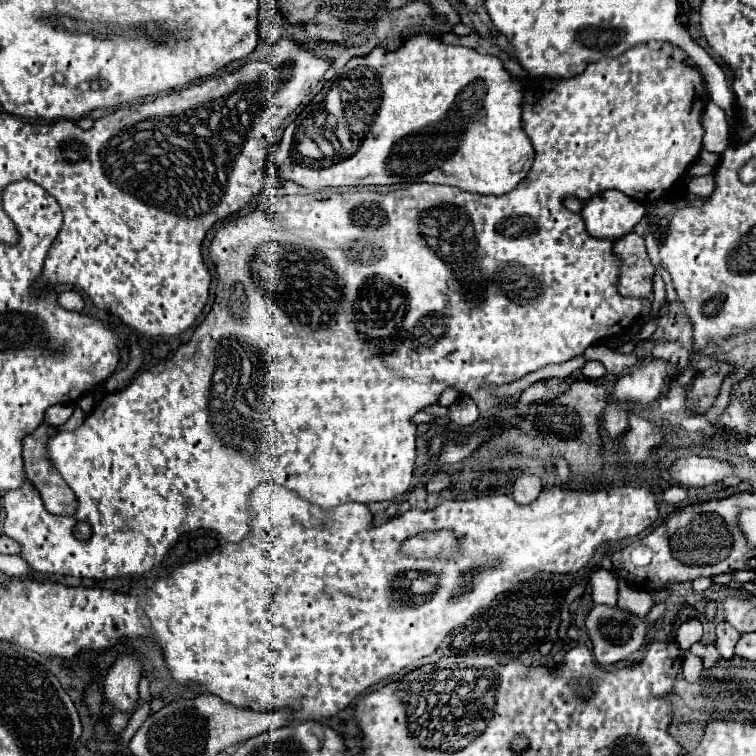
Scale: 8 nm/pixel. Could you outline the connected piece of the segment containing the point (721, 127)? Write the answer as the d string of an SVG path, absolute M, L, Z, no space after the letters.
M709 102L702 116L704 123L704 149L710 153L724 153L724 149L728 147L728 139L730 139L730 127L724 115L724 109L718 107L716 103Z

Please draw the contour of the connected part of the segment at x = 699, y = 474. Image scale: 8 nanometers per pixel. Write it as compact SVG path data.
M686 455L670 467L670 475L686 487L706 487L708 479L710 485L714 485L730 477L732 471L734 465L728 461L718 461L712 457L698 457L698 455Z

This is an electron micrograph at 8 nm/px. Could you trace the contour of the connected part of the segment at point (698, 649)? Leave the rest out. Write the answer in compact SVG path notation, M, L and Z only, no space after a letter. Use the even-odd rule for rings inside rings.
M692 645L692 647L690 647L690 651L702 657L702 661L704 661L704 667L706 667L706 669L712 669L712 667L718 663L718 659L720 659L718 649L716 649L714 645Z

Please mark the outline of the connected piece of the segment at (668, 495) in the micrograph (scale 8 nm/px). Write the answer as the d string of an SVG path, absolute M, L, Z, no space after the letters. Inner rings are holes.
M670 487L670 489L666 489L664 495L662 495L662 499L664 499L666 503L680 503L680 501L684 501L686 497L688 497L688 491L686 491L684 487Z

